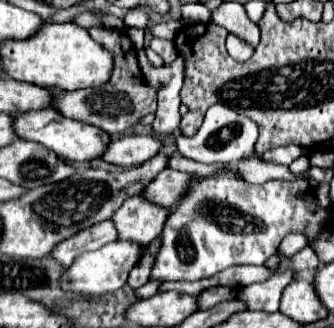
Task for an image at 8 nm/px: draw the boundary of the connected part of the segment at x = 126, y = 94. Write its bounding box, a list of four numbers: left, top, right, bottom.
[52,26,156,134]

